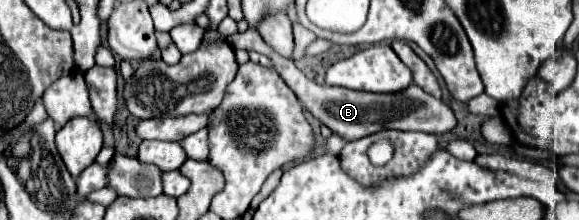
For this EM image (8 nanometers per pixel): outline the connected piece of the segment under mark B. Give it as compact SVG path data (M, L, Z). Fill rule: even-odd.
M249 28L245 34L235 34L227 38L233 48L245 48L265 54L279 76L285 80L285 84L295 92L295 96L301 100L301 104L317 118L321 124L331 128L333 134L349 140L359 140L363 136L375 134L379 130L415 130L415 132L429 132L429 134L445 134L457 126L457 118L453 110L439 98L433 98L431 94L423 92L419 86L409 86L403 92L397 94L365 94L357 90L345 90L345 88L331 88L331 86L319 86L305 78L301 70L295 68L295 64L283 56L279 56L273 48L269 48L267 42L263 42L261 34L255 28Z

